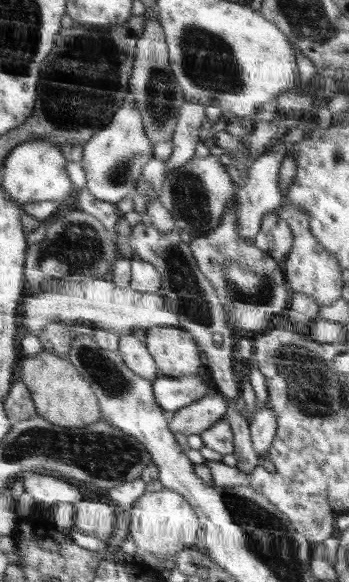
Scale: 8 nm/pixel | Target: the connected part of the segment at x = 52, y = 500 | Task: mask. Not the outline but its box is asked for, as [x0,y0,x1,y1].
[22,471,83,507]

